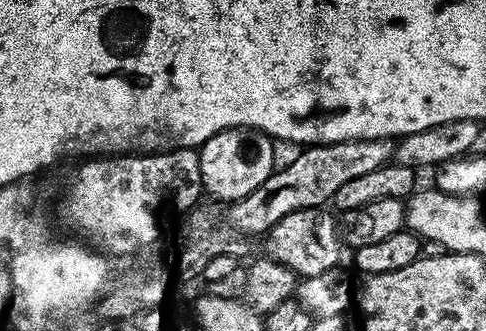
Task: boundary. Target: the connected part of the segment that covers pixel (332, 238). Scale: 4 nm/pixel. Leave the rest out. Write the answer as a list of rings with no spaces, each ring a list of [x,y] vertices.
[[[323,207],[293,211],[293,215],[285,215],[285,219],[278,221],[266,234],[266,252],[277,263],[292,269],[296,278],[321,275],[321,271],[329,271],[340,264],[339,256],[345,252],[345,246],[339,240],[338,220],[327,211]]]

